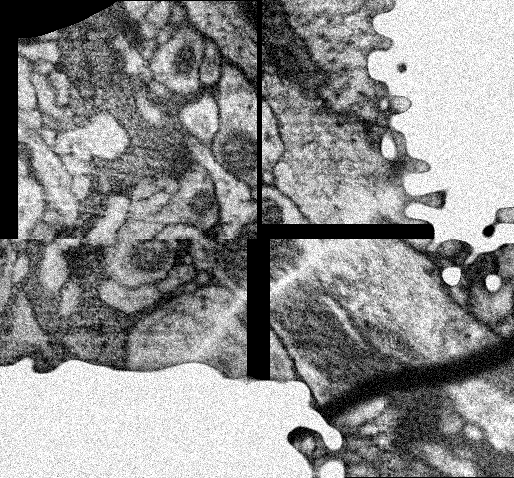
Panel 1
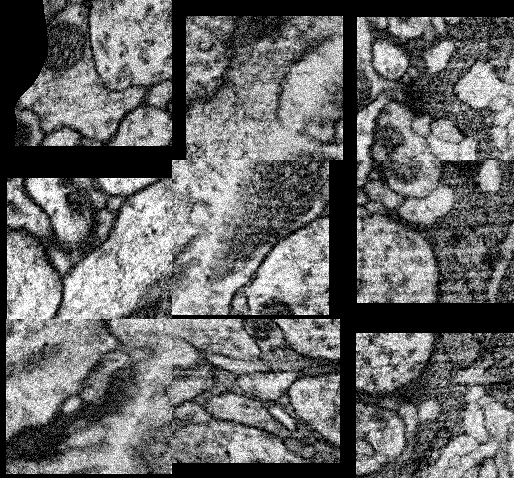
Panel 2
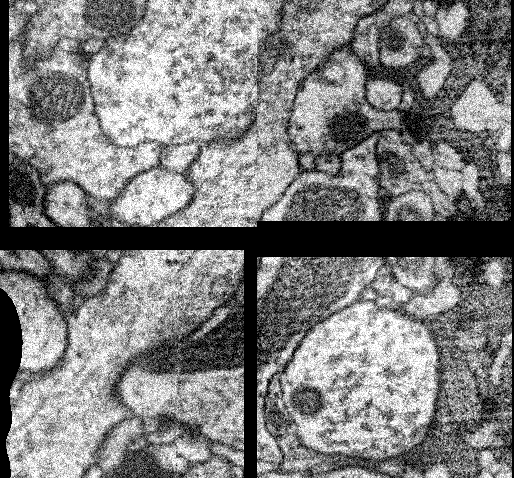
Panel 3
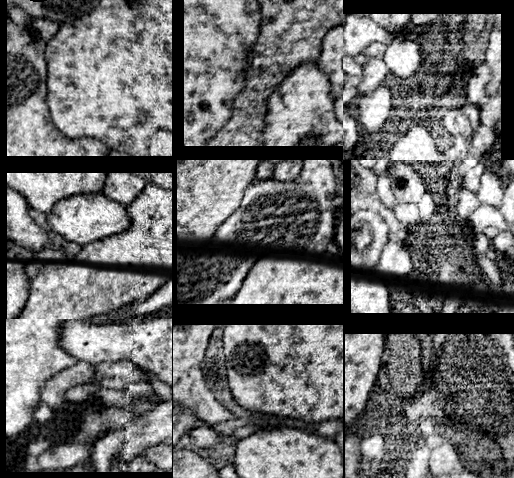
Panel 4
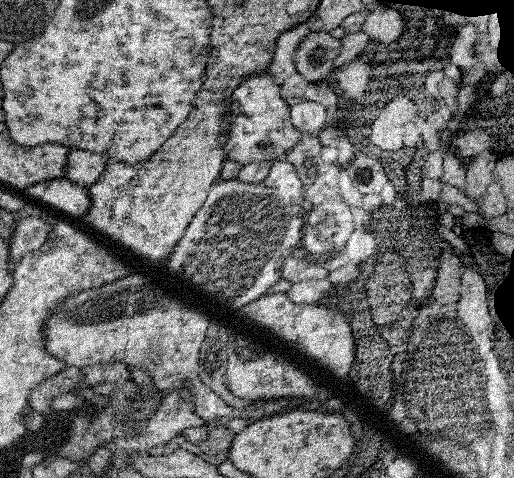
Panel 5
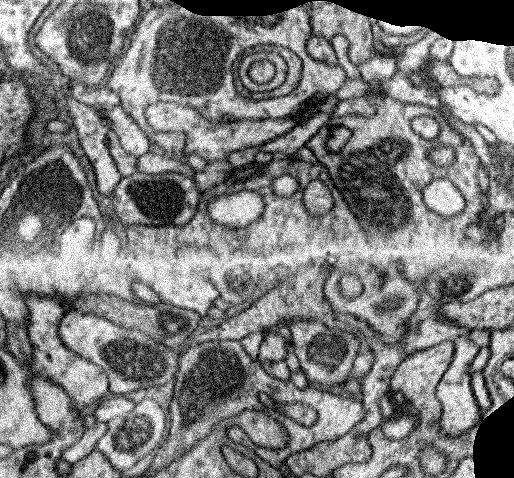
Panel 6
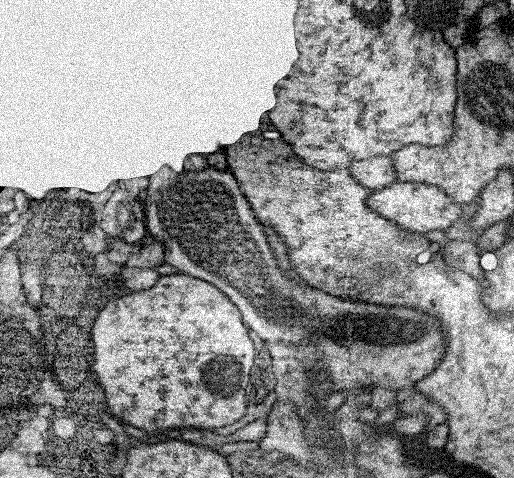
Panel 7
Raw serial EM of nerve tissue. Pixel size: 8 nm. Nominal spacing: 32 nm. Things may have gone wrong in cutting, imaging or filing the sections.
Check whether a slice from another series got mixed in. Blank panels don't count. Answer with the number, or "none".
6

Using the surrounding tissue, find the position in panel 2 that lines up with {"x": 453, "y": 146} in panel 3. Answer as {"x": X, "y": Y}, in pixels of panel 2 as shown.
{"x": 452, "y": 121}

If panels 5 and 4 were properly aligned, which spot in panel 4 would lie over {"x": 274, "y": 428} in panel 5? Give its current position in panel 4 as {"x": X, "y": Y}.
{"x": 273, "y": 442}

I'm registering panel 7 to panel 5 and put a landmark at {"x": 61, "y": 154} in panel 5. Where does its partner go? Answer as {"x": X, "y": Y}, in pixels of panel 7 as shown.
{"x": 399, "y": 158}

